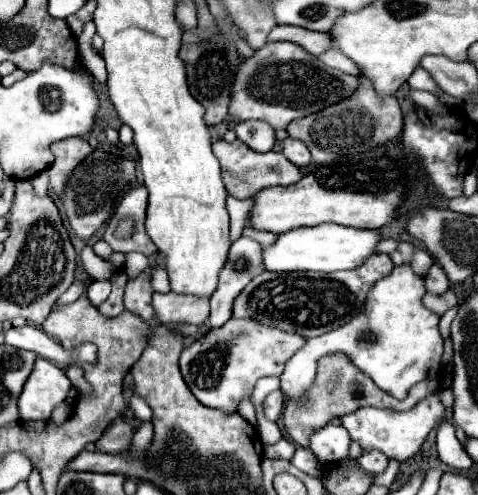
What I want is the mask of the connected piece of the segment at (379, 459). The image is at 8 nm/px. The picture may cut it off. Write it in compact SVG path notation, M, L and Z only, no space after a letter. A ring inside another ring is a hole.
M363 450L357 458L357 464L367 472L383 472L387 468L387 462L389 458L383 456L383 452L379 450Z

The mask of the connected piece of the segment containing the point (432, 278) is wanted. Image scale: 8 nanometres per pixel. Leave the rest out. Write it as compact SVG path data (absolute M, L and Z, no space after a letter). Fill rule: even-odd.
M433 264L425 276L425 286L429 292L439 292L443 294L447 288L449 288L449 280L447 280L447 274L443 272L443 268L439 268L437 264Z

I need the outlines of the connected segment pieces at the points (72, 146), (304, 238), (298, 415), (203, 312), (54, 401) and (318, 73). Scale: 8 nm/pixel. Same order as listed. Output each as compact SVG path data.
M73 136L73 138L67 138L67 140L59 140L55 146L51 146L51 152L55 156L55 162L49 166L47 176L49 176L49 184L51 184L51 188L55 192L59 192L67 184L67 178L73 172L73 168L87 154L91 154L91 150L93 148L81 136Z
M319 224L293 228L277 236L275 244L263 248L263 266L269 272L297 272L297 270L317 270L317 272L337 272L347 268L357 268L373 254L375 244L381 240L377 230L357 230L339 224Z
M333 354L333 356L325 356L319 362L319 372L315 378L315 384L311 388L311 392L307 392L307 398L301 404L295 402L287 402L285 412L283 412L283 426L289 434L289 438L299 444L299 446L309 446L309 436L325 426L329 420L339 418L343 414L355 412L357 408L363 406L373 406L373 408L397 408L397 410L409 410L413 408L419 400L423 400L423 396L429 396L431 392L439 392L441 388L449 386L449 382L419 382L415 384L415 388L411 388L411 392L407 392L407 396L403 400L395 400L395 396L383 392L369 376L361 374L343 354Z
M175 292L153 294L155 322L159 324L203 324L209 316L209 300L197 296L181 296Z
M37 358L19 396L21 420L49 420L51 410L67 398L71 388L71 380L57 364Z
M269 42L251 58L241 60L231 84L229 114L237 120L263 120L275 130L285 130L291 120L311 116L359 88L359 78L327 68L293 42Z

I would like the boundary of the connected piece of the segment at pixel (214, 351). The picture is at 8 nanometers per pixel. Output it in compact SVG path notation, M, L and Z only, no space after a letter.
M229 318L221 328L211 328L181 352L181 374L195 398L215 410L235 412L243 398L249 398L255 382L263 376L281 376L287 360L307 342L297 332L283 332L257 320Z

